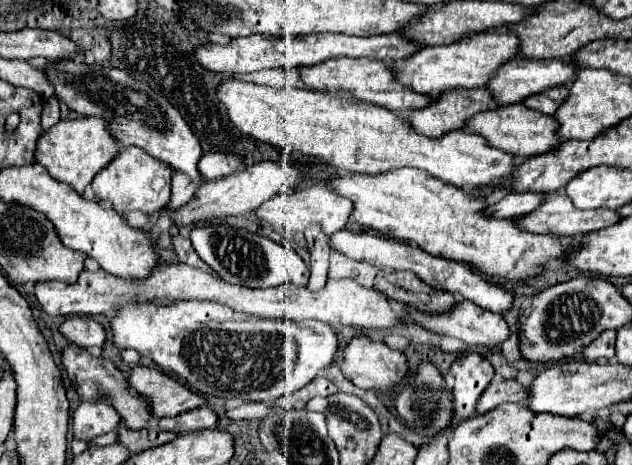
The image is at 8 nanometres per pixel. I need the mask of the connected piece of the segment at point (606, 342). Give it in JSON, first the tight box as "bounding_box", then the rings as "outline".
{"bounding_box":[584,330,616,360],"outline":[[[604,330],[604,334],[600,334],[600,338],[596,338],[588,348],[584,348],[586,360],[612,358],[614,356],[614,342],[616,342],[616,330]]]}

